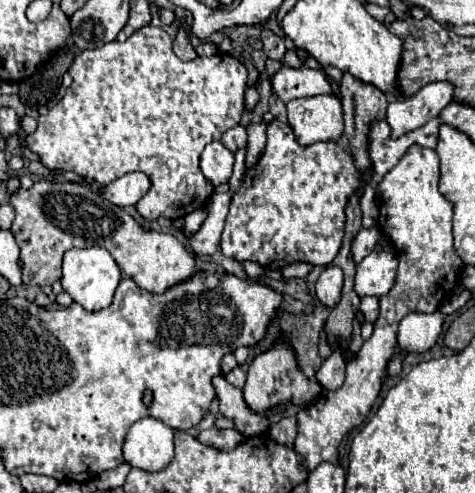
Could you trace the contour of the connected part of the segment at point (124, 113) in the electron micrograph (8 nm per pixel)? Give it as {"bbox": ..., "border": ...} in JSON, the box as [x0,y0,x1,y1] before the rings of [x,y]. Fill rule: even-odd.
{"bbox":[23,26,247,220],"border":[[[143,26],[139,28],[137,32],[133,32],[123,44],[113,40],[113,42],[107,42],[103,44],[101,48],[93,48],[93,50],[83,50],[71,64],[69,68],[69,74],[73,78],[73,84],[67,88],[67,94],[49,110],[47,116],[39,116],[37,120],[37,130],[33,134],[25,134],[23,138],[23,144],[39,154],[41,158],[41,164],[47,166],[47,168],[59,168],[59,170],[73,170],[77,172],[79,176],[87,178],[87,180],[95,180],[99,184],[111,184],[115,178],[127,174],[127,172],[147,172],[147,176],[151,176],[151,188],[149,192],[143,196],[143,200],[137,202],[137,212],[143,216],[143,218],[149,218],[149,220],[157,220],[159,216],[167,216],[167,218],[181,218],[193,210],[199,210],[205,206],[205,202],[209,200],[211,192],[213,192],[213,186],[207,184],[205,176],[201,174],[199,170],[199,156],[203,152],[203,148],[221,138],[223,132],[229,128],[229,126],[235,126],[237,120],[241,120],[241,114],[243,114],[243,94],[245,94],[245,82],[247,82],[247,70],[245,66],[231,54],[225,54],[225,52],[217,52],[215,56],[209,56],[209,58],[195,58],[195,60],[189,60],[189,62],[183,62],[179,60],[173,50],[171,50],[171,38],[165,30],[157,28],[157,26]]]}

